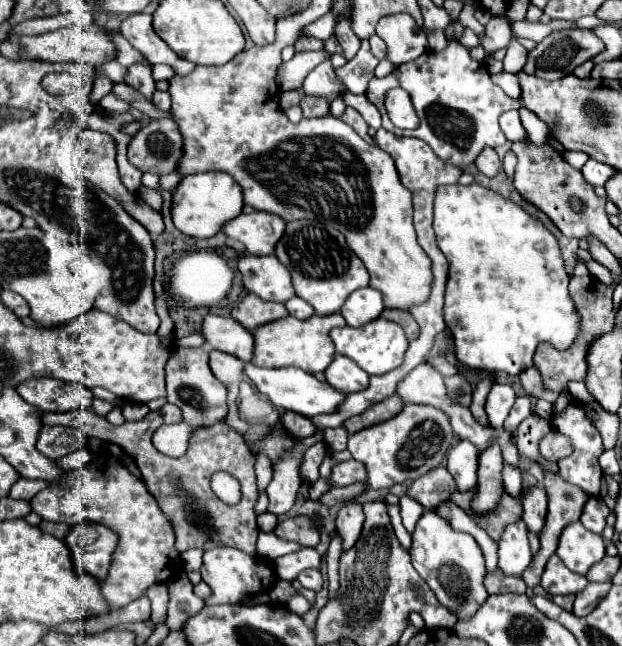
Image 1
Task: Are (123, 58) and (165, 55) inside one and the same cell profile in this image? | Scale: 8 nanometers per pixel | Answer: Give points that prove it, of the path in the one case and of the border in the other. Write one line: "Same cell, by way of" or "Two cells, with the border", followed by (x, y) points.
Two cells, with the border (119, 31), (124, 36), (124, 39), (127, 39), (132, 47), (140, 51), (153, 66)

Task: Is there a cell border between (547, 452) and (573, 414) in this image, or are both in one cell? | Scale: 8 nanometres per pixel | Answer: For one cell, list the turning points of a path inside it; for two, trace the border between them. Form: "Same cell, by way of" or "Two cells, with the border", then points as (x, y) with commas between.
Two cells, with the border (552, 427), (556, 428), (556, 431), (561, 431), (564, 435), (567, 435), (574, 448), (572, 455), (558, 463)

